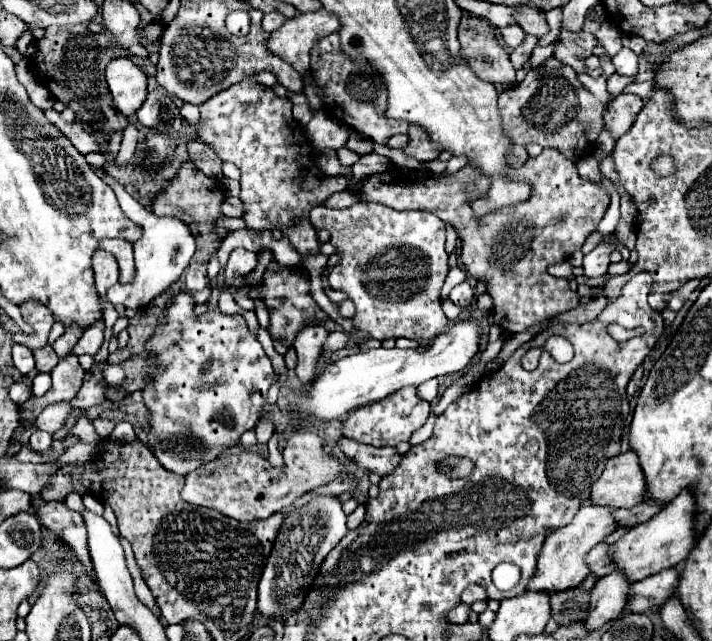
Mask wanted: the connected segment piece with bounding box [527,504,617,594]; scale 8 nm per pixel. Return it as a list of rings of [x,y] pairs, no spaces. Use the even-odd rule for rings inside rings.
[[[583,506],[571,524],[567,524],[565,528],[557,528],[553,532],[547,534],[543,548],[541,548],[541,556],[537,556],[537,572],[535,576],[529,580],[527,590],[533,592],[563,592],[569,588],[577,588],[577,584],[581,584],[587,576],[589,576],[589,568],[585,566],[583,558],[585,554],[597,546],[599,542],[603,542],[611,532],[617,530],[617,524],[611,516],[611,508],[607,506]]]

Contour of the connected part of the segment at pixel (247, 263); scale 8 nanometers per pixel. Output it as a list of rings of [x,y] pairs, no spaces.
[[[235,248],[225,266],[225,280],[231,286],[235,278],[243,278],[245,274],[253,272],[255,268],[257,268],[257,254],[247,252],[245,248]]]

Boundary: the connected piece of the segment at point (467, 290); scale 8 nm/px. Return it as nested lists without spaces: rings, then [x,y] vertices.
[[[461,282],[461,284],[457,284],[457,286],[449,292],[449,300],[451,300],[453,304],[465,308],[465,306],[471,306],[471,304],[473,304],[475,292],[473,292],[473,288],[469,286],[469,282]]]

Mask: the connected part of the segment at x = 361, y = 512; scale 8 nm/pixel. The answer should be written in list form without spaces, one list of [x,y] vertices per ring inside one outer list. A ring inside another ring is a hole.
[[[359,504],[359,506],[349,514],[349,518],[347,518],[347,526],[349,526],[349,530],[357,528],[357,526],[365,520],[365,512],[367,512],[365,504]]]

